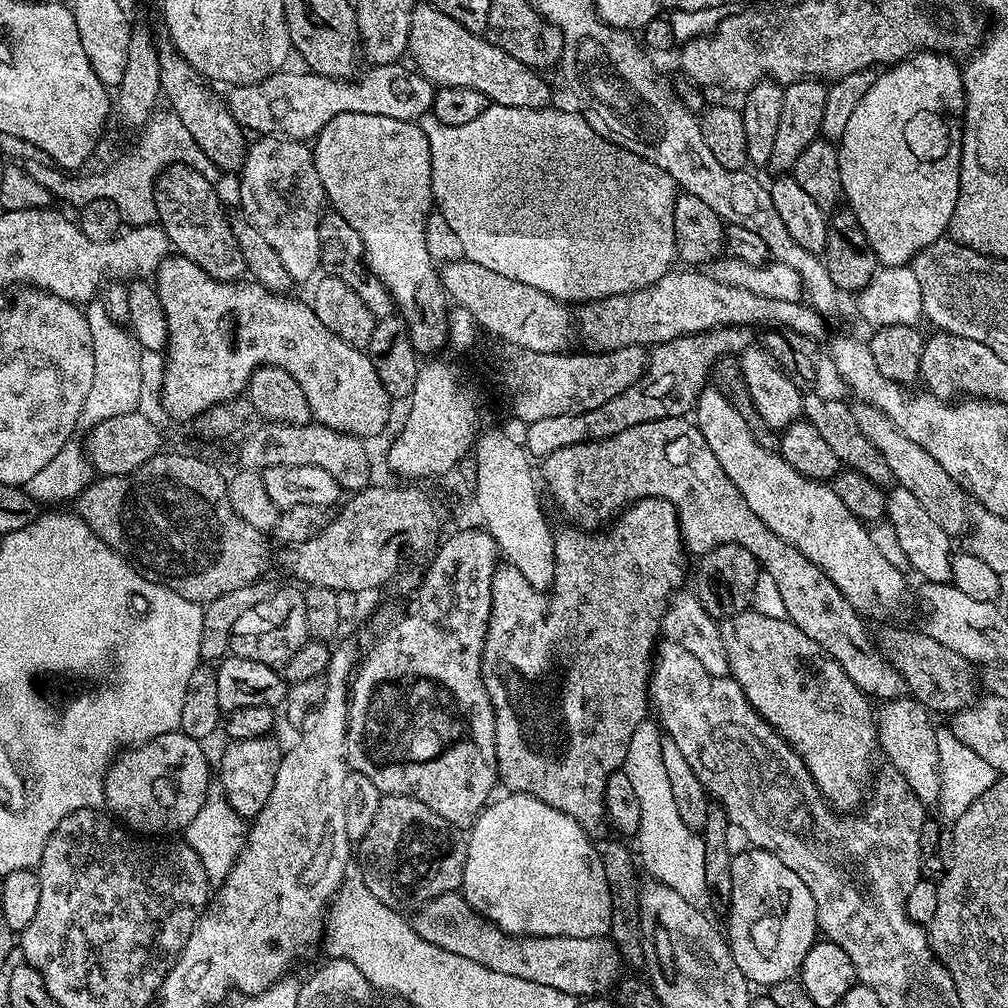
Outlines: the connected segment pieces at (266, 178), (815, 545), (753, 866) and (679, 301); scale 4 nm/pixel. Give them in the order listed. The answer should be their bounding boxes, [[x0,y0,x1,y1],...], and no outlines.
[[239,136,326,282],[694,387,908,620],[726,846,818,986],[438,260,825,353]]

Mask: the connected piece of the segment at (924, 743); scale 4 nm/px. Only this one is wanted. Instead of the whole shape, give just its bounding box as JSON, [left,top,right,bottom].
[875,698,940,806]

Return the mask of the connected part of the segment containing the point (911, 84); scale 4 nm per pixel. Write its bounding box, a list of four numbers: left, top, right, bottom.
[838,52,964,267]

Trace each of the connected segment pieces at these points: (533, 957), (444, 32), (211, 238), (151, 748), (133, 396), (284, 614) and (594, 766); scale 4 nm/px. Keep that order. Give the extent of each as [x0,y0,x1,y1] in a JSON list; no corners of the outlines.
[[411,891,622,998],[407,2,552,108],[152,164,246,281],[104,730,208,834],[81,305,144,426],[231,587,310,670],[480,496,686,834]]

